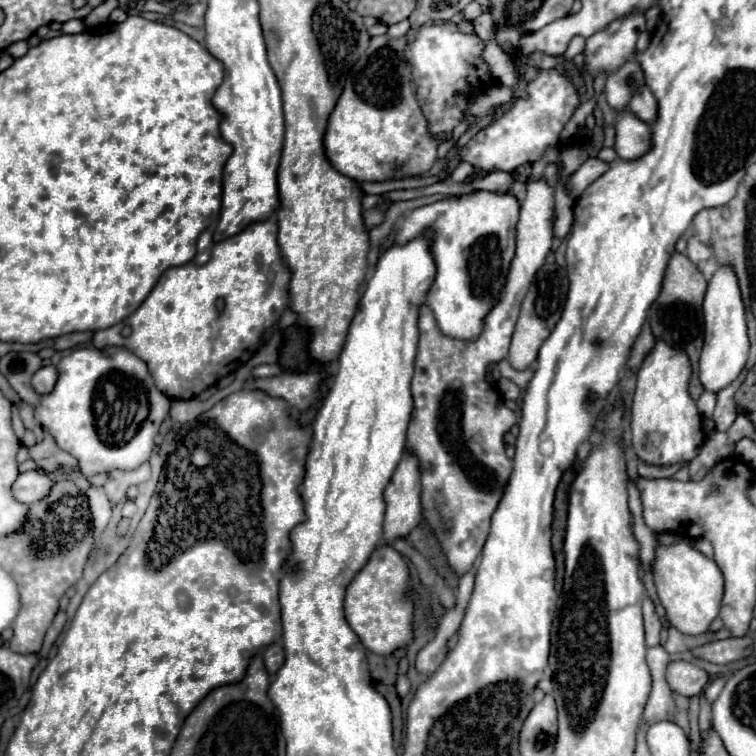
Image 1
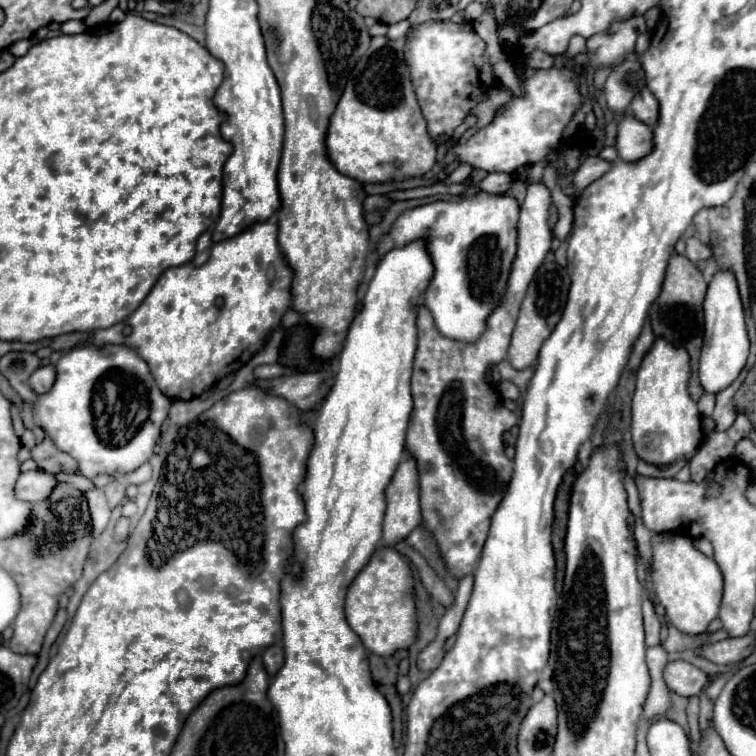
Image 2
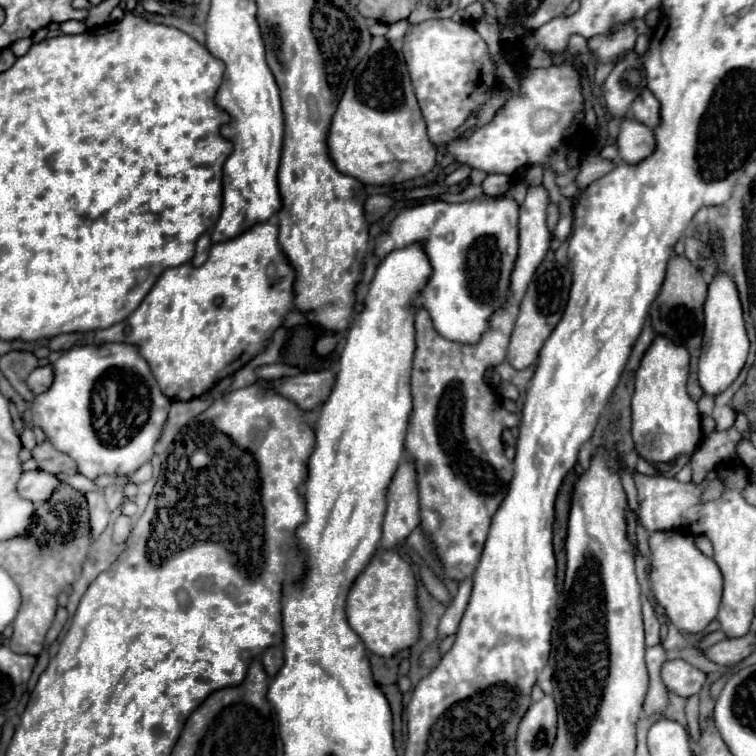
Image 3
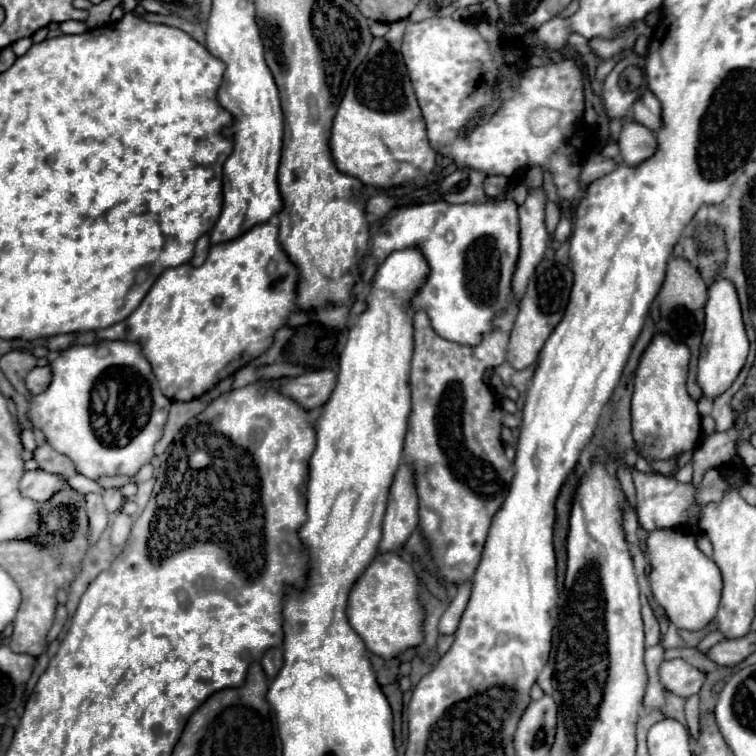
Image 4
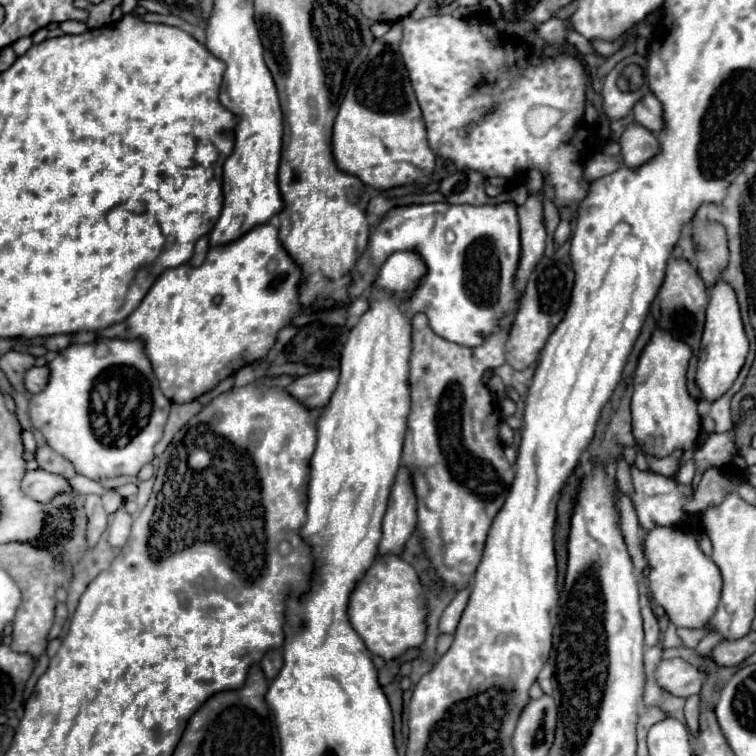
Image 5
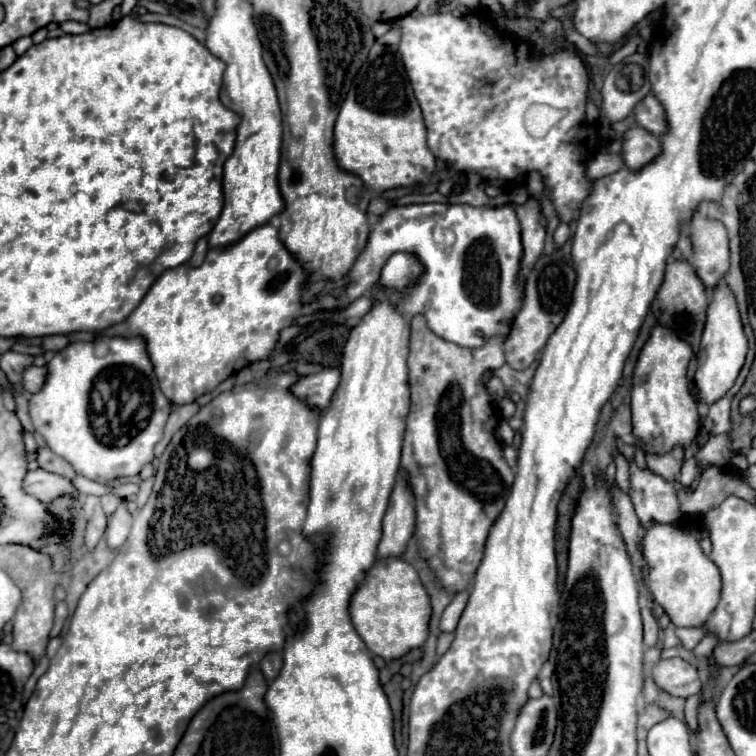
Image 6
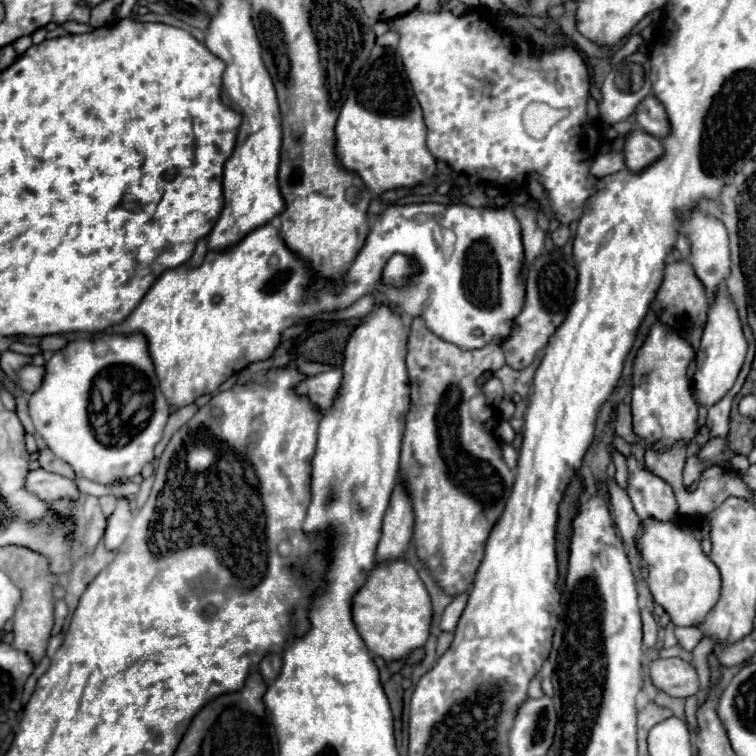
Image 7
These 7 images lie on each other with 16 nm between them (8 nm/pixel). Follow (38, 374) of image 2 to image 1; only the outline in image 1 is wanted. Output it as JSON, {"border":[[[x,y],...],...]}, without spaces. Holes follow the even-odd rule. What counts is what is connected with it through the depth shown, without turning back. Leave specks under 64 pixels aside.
{"border":[[[44,366],[44,368],[40,368],[40,370],[34,374],[32,386],[36,388],[36,392],[48,394],[48,392],[52,392],[52,388],[56,386],[56,380],[58,380],[58,370],[56,370],[56,366]]]}

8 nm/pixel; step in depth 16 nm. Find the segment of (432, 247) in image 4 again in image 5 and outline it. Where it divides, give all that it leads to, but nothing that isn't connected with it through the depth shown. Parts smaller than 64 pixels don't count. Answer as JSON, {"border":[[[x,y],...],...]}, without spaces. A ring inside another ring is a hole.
{"border":[[[446,202],[412,204],[392,208],[370,236],[370,246],[358,260],[350,298],[358,298],[372,286],[378,268],[396,250],[418,250],[428,264],[422,286],[406,302],[410,314],[424,312],[430,328],[444,340],[460,346],[478,346],[486,334],[498,330],[496,320],[518,306],[514,272],[520,258],[520,226],[514,202],[500,204],[458,204],[454,212]],[[446,232],[454,232],[454,242],[446,242]],[[454,256],[454,258],[452,258]],[[368,266],[374,266],[368,274]]]}

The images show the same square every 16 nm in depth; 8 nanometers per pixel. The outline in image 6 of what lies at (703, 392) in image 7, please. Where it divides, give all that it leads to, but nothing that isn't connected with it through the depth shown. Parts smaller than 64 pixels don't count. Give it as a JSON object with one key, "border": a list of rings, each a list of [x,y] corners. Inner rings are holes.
{"border":[[[720,282],[712,292],[710,292],[710,304],[706,312],[706,326],[702,334],[702,344],[698,352],[698,370],[696,370],[696,386],[700,390],[698,402],[716,402],[722,398],[738,378],[740,368],[744,366],[744,358],[748,352],[748,340],[744,336],[738,304],[734,298],[734,292],[730,290],[728,284]]]}

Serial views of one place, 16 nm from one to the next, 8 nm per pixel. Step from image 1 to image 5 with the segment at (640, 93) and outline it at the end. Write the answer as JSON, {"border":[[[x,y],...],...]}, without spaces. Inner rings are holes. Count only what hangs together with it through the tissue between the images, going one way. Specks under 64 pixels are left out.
{"border":[[[650,92],[644,94],[632,108],[632,116],[638,124],[642,124],[644,128],[652,130],[652,132],[660,132],[662,130],[662,108],[660,102],[656,100],[656,96],[652,96]]]}

